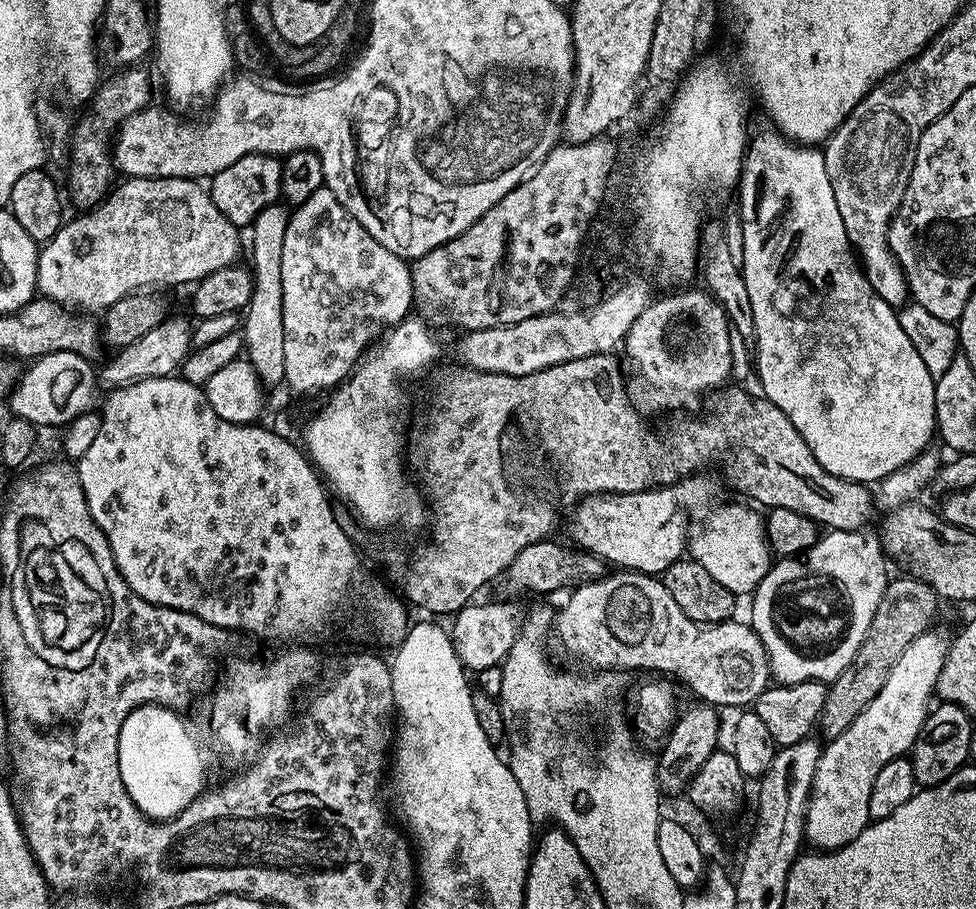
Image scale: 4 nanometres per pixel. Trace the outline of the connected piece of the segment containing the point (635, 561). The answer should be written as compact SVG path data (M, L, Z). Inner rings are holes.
M697 474L678 484L647 488L644 492L605 492L599 496L585 496L574 508L571 543L585 552L592 552L609 565L616 564L612 566L617 569L659 577L675 560L685 555L690 539L688 511L704 508L712 500L712 484L706 477Z

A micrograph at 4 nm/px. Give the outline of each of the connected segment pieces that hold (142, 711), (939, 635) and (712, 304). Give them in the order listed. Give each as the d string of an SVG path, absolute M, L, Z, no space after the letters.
M144 704L122 722L118 762L130 798L152 820L168 820L205 791L204 756L179 711L160 704Z
M936 631L918 634L918 638L906 646L902 658L894 662L886 686L878 690L878 698L874 698L836 740L823 745L804 819L804 835L813 849L831 850L854 842L870 823L870 790L875 775L891 759L911 753L933 707L938 674L942 674L948 653L949 634Z
M707 291L676 292L673 296L653 299L638 314L634 326L630 326L624 337L622 352L632 359L634 367L640 371L640 376L656 391L656 402L662 408L684 408L692 404L696 396L708 392L711 388L720 390L729 383L732 376L732 346L734 333L728 323L724 307Z

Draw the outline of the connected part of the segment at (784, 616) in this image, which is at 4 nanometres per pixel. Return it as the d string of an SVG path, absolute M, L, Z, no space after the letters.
M828 530L805 555L780 558L773 563L751 597L750 626L758 634L762 646L766 646L768 665L776 684L811 680L831 682L842 674L842 670L846 670L846 666L850 666L854 654L858 654L858 646L862 646L862 638L866 638L866 630L870 630L870 622L874 622L874 610L878 610L878 602L882 602L882 594L890 579L887 563L879 535L872 530Z

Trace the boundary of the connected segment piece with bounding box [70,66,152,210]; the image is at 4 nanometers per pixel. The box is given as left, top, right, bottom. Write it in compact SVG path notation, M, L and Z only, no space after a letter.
M129 66L109 75L112 77L108 81L105 79L95 89L90 100L92 109L81 118L76 129L71 129L72 200L77 204L77 209L87 210L96 207L113 187L114 161L109 141L113 139L116 129L127 116L133 116L135 112L149 107L151 101L148 99L152 96L152 84L148 81L147 70L142 67Z

